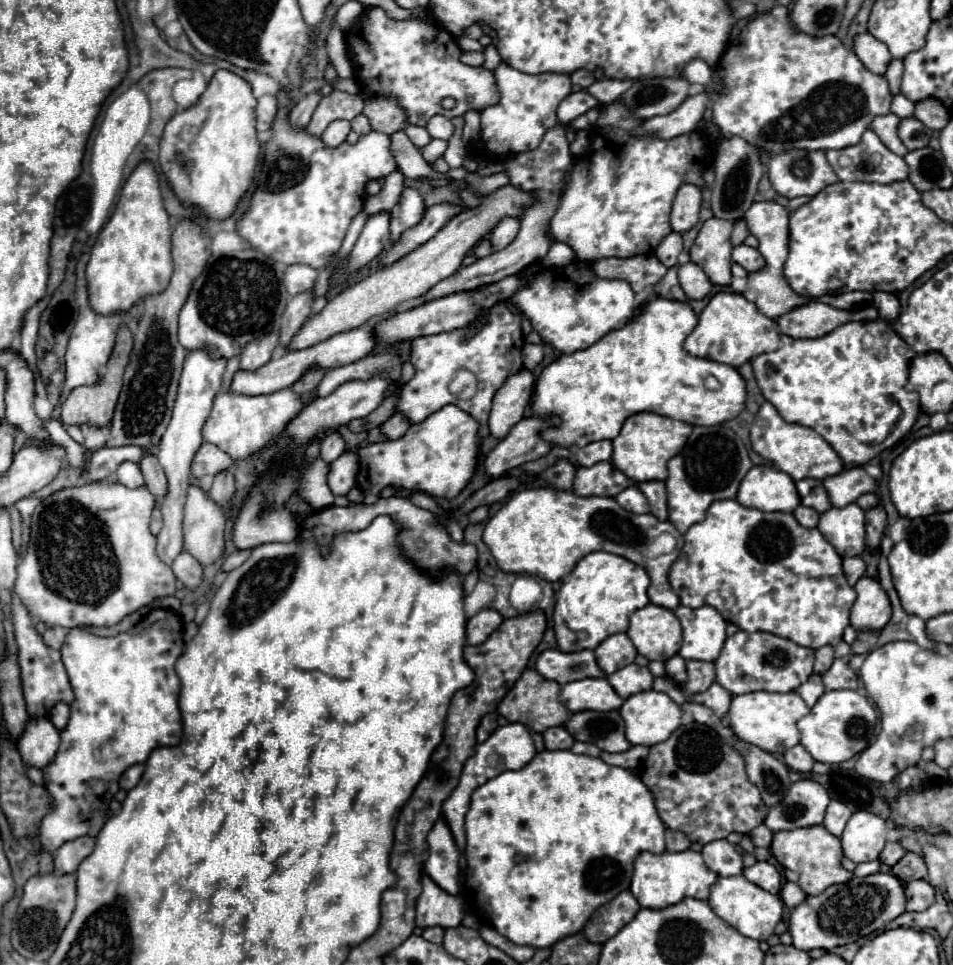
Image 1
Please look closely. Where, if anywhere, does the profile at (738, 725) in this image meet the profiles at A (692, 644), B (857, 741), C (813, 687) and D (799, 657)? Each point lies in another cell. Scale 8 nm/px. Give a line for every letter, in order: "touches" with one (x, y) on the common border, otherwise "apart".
A: apart
B: touches (798, 721)
C: touches (802, 699)
D: touches (765, 691)

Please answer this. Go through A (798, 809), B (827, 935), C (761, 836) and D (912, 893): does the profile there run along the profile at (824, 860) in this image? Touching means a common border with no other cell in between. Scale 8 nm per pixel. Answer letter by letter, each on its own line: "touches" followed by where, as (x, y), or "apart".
A: touches (798, 827)
B: touches (829, 886)
C: touches (772, 840)
D: apart

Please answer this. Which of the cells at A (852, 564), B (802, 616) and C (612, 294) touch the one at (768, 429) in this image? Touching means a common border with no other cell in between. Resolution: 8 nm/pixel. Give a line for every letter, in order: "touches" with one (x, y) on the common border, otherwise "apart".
A: apart
B: touches (783, 471)
C: apart

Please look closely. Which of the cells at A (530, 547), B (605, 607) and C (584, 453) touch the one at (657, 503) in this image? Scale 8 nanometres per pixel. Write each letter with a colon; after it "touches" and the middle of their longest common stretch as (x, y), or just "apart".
A: touches (657, 517)
B: apart
C: apart

